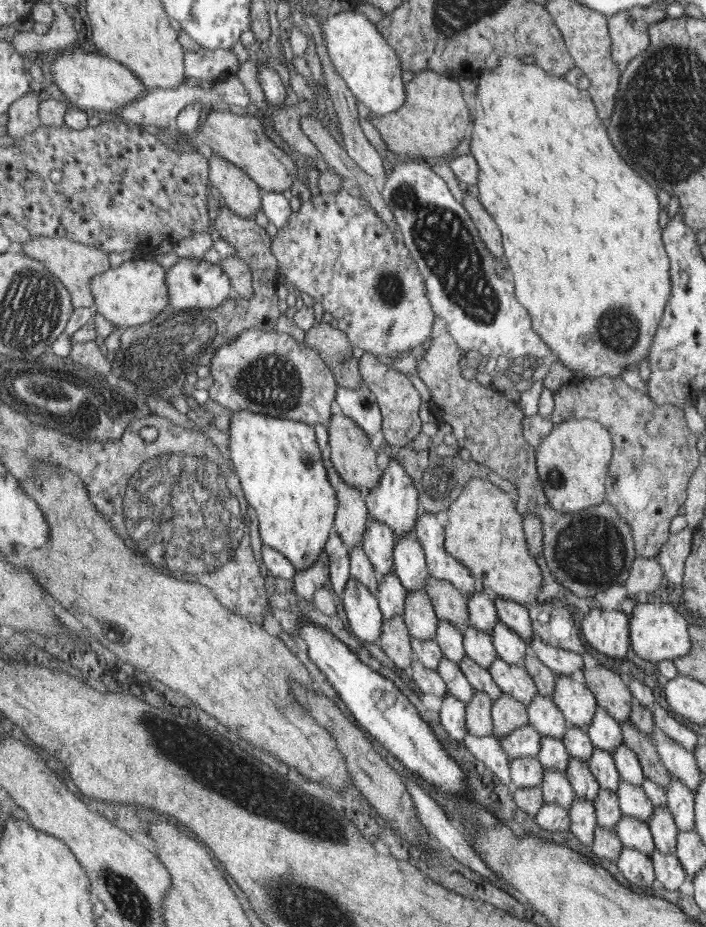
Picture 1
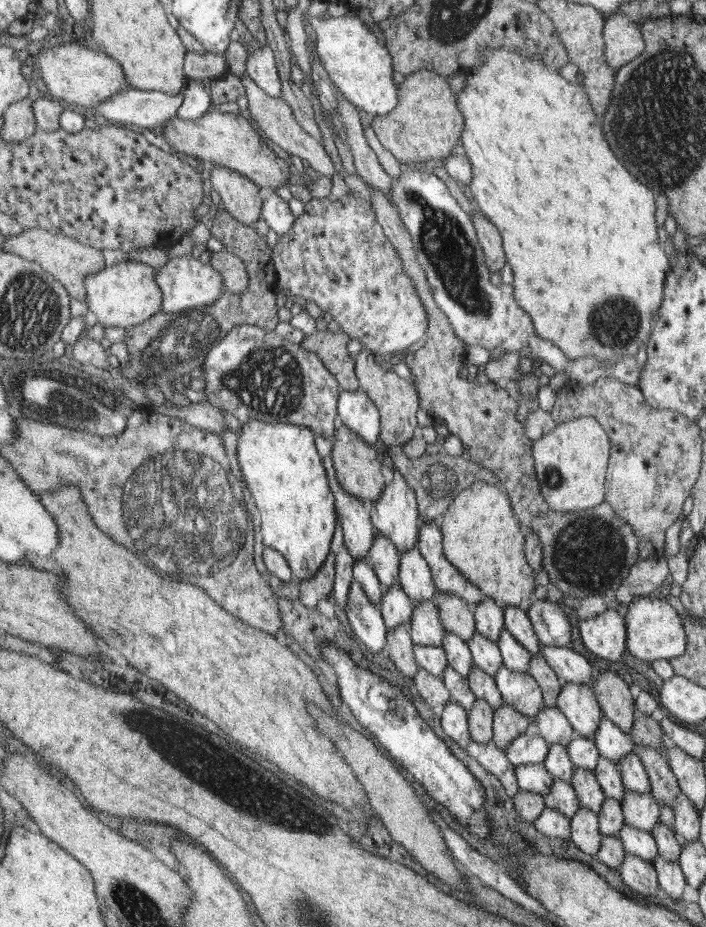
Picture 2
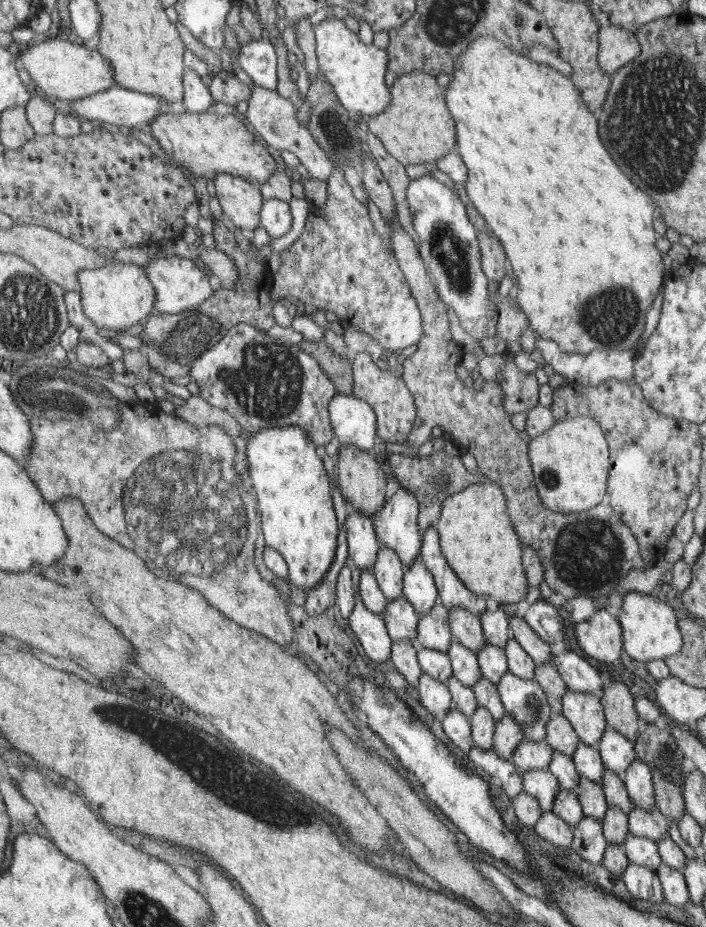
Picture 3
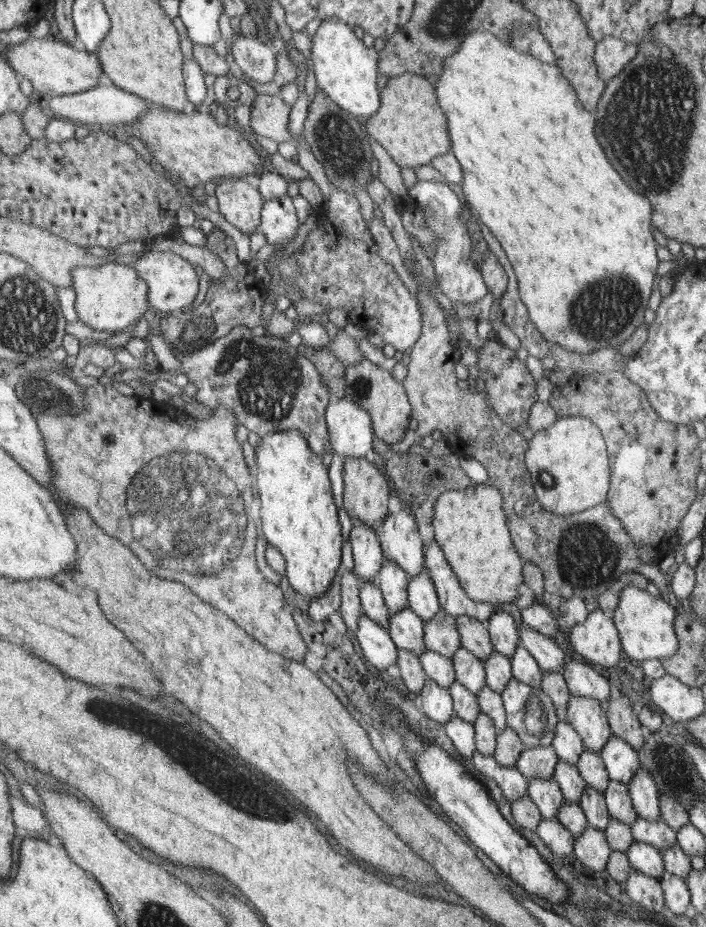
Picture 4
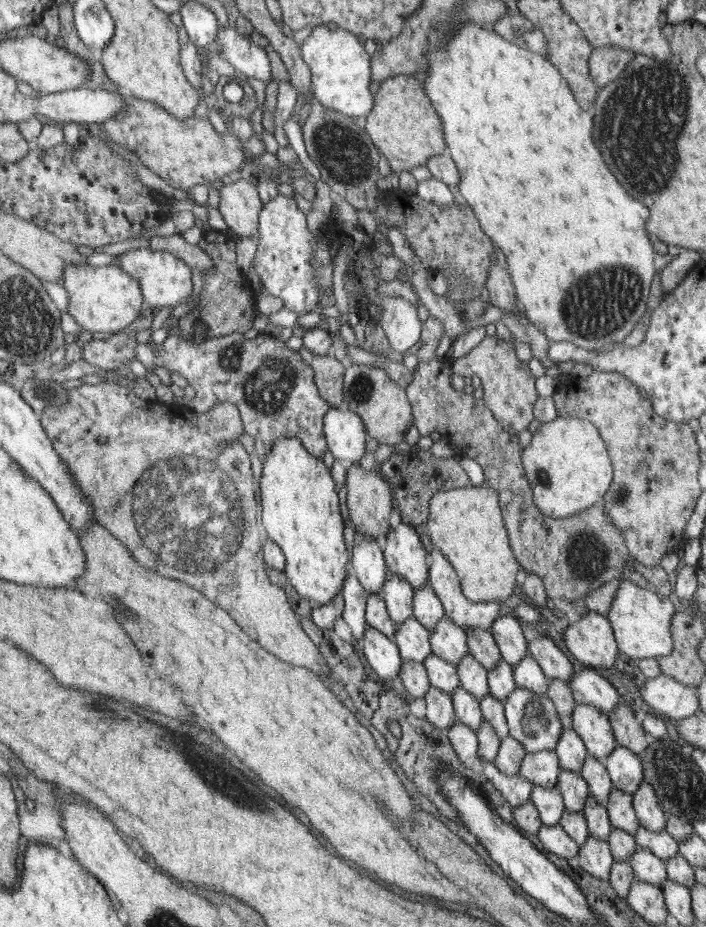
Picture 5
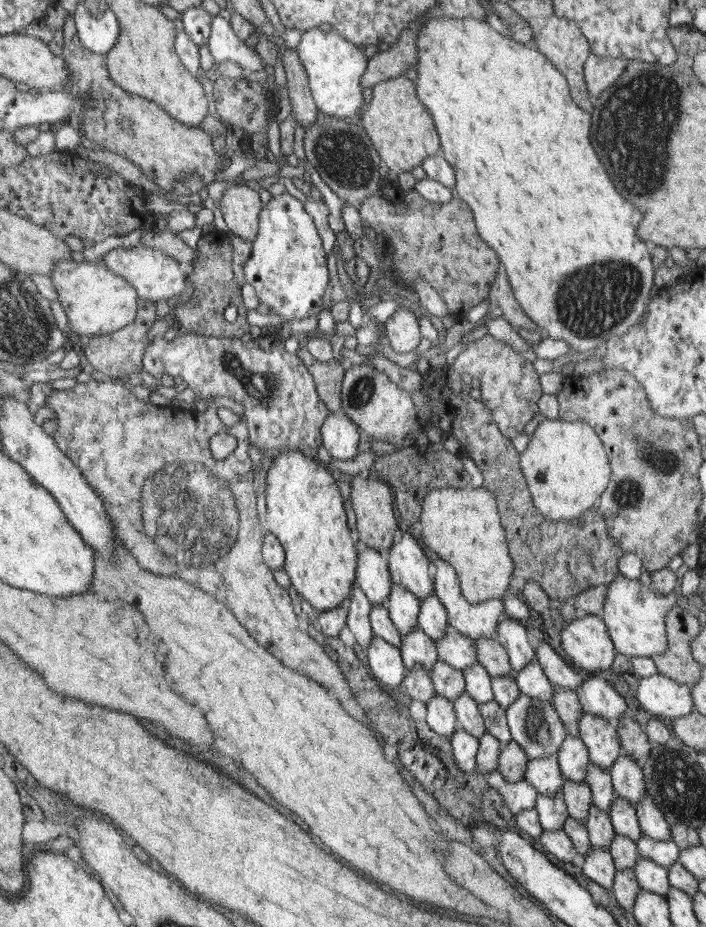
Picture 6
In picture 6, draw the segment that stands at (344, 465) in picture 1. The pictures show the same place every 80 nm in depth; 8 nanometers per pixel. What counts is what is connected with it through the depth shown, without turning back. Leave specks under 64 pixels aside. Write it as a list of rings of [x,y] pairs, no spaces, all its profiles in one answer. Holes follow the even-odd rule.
[[[353,475],[351,481],[350,502],[356,514],[356,530],[360,536],[360,543],[363,546],[376,549],[376,552],[390,552],[394,544],[396,534],[396,516],[392,512],[392,492],[384,482],[378,482],[371,476],[361,478]]]

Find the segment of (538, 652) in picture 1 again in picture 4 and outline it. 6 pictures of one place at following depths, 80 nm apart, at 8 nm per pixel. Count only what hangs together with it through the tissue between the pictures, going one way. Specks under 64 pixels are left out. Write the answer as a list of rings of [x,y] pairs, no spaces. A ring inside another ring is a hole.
[[[566,657],[566,664],[564,664],[561,674],[572,695],[594,697],[605,704],[610,698],[608,679],[591,667],[589,664],[582,664],[574,658]]]

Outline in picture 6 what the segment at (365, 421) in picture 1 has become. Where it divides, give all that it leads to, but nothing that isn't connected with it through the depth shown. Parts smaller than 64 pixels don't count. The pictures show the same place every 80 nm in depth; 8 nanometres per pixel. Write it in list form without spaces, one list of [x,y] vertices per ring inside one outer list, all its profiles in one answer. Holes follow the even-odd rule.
[[[331,412],[323,424],[323,445],[332,458],[352,460],[359,454],[358,425],[344,412]]]

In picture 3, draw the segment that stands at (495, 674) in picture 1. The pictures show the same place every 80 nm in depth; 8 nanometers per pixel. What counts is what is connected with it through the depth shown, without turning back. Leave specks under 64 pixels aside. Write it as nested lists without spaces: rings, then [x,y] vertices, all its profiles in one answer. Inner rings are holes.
[[[508,671],[498,681],[497,691],[505,712],[522,727],[524,739],[545,740],[546,723],[553,712],[542,687],[533,680],[514,676]]]

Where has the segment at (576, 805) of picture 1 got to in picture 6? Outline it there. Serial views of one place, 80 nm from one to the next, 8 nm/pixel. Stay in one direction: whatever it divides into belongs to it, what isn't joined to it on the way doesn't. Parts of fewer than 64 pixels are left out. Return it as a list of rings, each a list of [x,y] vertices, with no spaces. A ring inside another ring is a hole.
[[[592,847],[587,852],[581,867],[588,878],[612,892],[614,875],[617,869],[613,863],[610,851],[602,847]]]

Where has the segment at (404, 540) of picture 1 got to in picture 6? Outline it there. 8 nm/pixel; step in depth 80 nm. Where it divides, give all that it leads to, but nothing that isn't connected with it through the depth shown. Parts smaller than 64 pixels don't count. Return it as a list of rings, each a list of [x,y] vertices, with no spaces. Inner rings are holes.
[[[428,596],[420,601],[417,624],[434,642],[444,636],[447,610],[438,597]]]

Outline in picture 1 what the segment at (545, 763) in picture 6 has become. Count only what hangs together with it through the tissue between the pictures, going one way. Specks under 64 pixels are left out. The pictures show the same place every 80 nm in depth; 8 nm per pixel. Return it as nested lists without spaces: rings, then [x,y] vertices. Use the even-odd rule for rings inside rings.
[[[530,724],[515,728],[499,738],[501,747],[510,760],[522,757],[536,757],[543,736]]]

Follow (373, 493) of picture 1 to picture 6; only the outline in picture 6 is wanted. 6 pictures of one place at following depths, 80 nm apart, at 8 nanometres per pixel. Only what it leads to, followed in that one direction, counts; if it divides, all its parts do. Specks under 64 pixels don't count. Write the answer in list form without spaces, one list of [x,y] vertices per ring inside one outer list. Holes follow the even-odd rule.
[[[404,532],[400,540],[392,545],[389,556],[392,580],[395,580],[398,586],[404,586],[420,601],[434,596],[432,584],[435,582],[432,582],[432,576],[428,572],[428,558],[424,556],[414,536]]]

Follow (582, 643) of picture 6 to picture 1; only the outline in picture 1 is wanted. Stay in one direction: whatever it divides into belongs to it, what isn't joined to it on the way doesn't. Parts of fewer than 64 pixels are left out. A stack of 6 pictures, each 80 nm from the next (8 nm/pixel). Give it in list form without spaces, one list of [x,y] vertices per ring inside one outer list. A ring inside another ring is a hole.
[[[592,607],[587,614],[583,614],[581,632],[592,648],[610,658],[625,660],[626,654],[630,654],[628,648],[630,648],[631,636],[628,634],[631,634],[631,626],[628,626],[628,616],[622,614],[622,611]]]

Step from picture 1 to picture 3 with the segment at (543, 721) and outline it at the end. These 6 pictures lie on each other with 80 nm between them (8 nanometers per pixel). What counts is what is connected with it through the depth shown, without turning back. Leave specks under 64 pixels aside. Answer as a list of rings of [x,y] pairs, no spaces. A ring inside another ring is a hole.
[[[552,713],[550,720],[546,723],[547,743],[556,751],[563,752],[568,756],[574,754],[579,736],[563,713]]]

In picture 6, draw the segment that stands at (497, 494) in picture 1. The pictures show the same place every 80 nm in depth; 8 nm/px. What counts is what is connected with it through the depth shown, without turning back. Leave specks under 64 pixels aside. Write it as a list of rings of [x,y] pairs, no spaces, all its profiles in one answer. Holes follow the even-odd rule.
[[[467,486],[463,488],[444,487],[442,489],[433,489],[428,492],[423,500],[423,509],[419,521],[422,523],[422,537],[424,544],[428,546],[432,553],[440,560],[448,561],[458,573],[459,585],[462,586],[463,596],[471,604],[481,604],[491,599],[504,598],[514,562],[508,554],[506,546],[506,534],[500,526],[500,512],[498,500],[492,491],[482,487]]]

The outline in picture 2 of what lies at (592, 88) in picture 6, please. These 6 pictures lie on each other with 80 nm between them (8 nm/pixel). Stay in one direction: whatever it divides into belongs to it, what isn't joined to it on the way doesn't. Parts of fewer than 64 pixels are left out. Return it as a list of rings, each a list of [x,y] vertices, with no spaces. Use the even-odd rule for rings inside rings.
[[[624,13],[606,17],[604,28],[604,60],[616,72],[644,51],[641,26],[644,22],[633,21]]]

